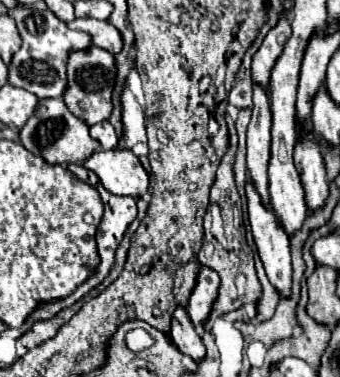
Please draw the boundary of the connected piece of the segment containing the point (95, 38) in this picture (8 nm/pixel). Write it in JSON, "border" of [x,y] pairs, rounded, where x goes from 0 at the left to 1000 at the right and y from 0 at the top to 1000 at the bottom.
{"border":[[[221,50],[209,61],[197,61],[197,72],[244,82],[256,93],[268,93],[268,114],[279,125],[315,130],[321,141],[344,141],[356,130],[356,98],[350,82],[315,61],[315,56],[291,56],[291,50]]]}

